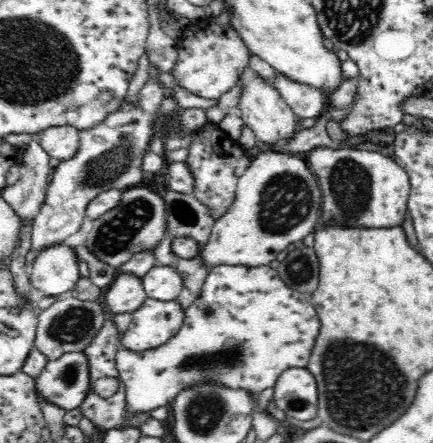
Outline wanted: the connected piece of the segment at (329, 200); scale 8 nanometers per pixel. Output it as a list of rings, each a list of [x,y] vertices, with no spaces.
[[[315,146],[305,155],[322,192],[323,219],[345,226],[383,229],[399,226],[408,210],[410,178],[391,155],[360,148]]]

